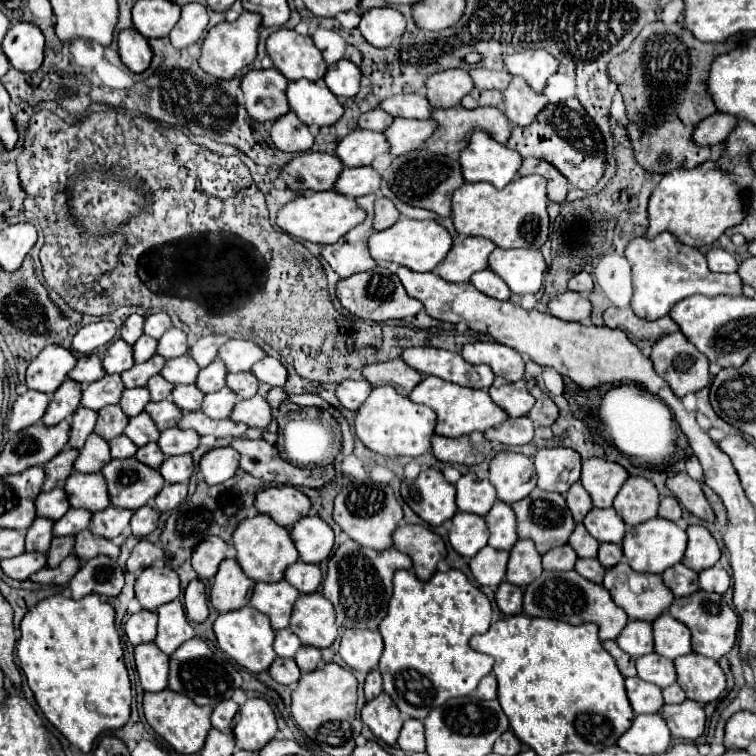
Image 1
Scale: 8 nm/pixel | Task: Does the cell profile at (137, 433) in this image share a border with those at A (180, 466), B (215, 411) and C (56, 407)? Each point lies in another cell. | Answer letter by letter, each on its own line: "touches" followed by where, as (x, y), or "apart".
A: apart
B: apart
C: apart

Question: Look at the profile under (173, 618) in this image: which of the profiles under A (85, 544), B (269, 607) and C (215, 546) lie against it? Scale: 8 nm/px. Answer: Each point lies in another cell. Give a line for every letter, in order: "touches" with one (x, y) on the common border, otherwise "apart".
A: apart
B: apart
C: apart

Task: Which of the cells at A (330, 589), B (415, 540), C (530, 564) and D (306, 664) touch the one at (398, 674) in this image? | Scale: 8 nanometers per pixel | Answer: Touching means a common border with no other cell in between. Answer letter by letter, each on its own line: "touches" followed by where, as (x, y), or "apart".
A: touches (391, 594)
B: touches (422, 579)
C: apart
D: apart

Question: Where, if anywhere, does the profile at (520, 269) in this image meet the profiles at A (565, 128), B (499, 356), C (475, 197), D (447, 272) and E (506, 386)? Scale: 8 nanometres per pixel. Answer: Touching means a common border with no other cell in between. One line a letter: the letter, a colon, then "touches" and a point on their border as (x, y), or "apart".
A: apart
B: apart
C: touches (517, 248)
D: touches (489, 256)
E: apart

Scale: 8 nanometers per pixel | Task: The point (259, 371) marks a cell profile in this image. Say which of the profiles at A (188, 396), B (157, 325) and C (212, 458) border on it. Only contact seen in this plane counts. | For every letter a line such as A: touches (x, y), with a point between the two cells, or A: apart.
A: apart
B: apart
C: apart

